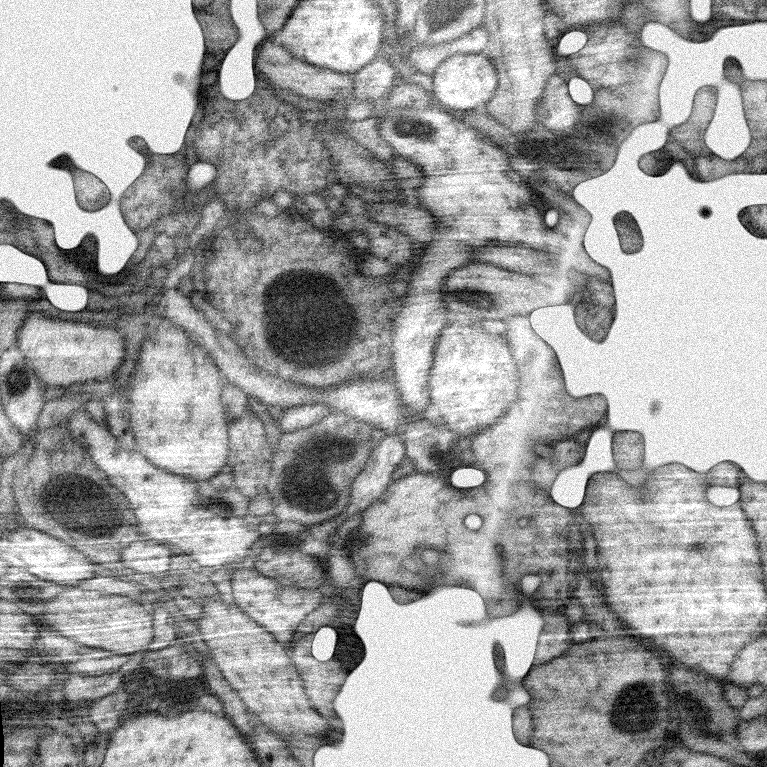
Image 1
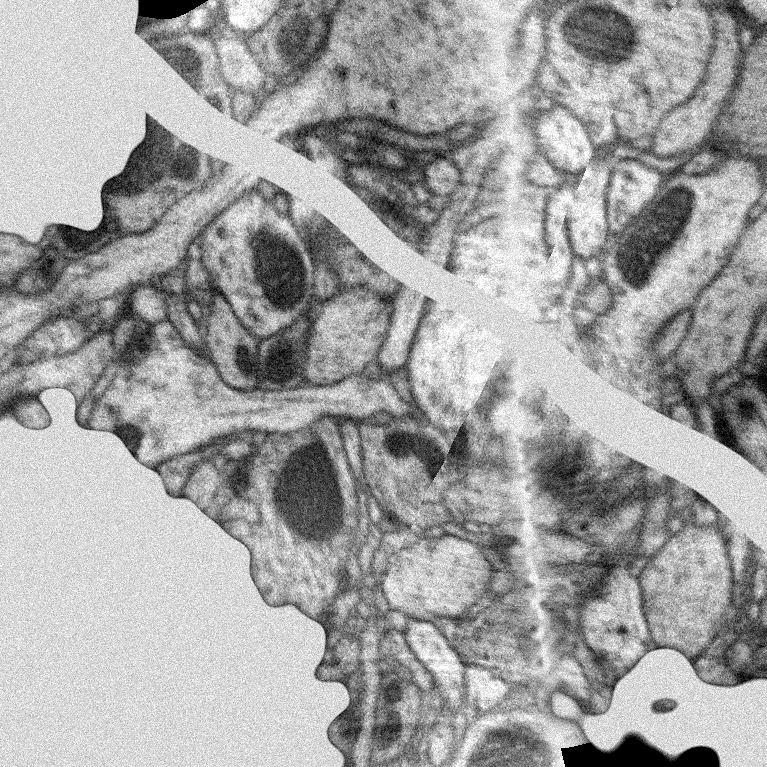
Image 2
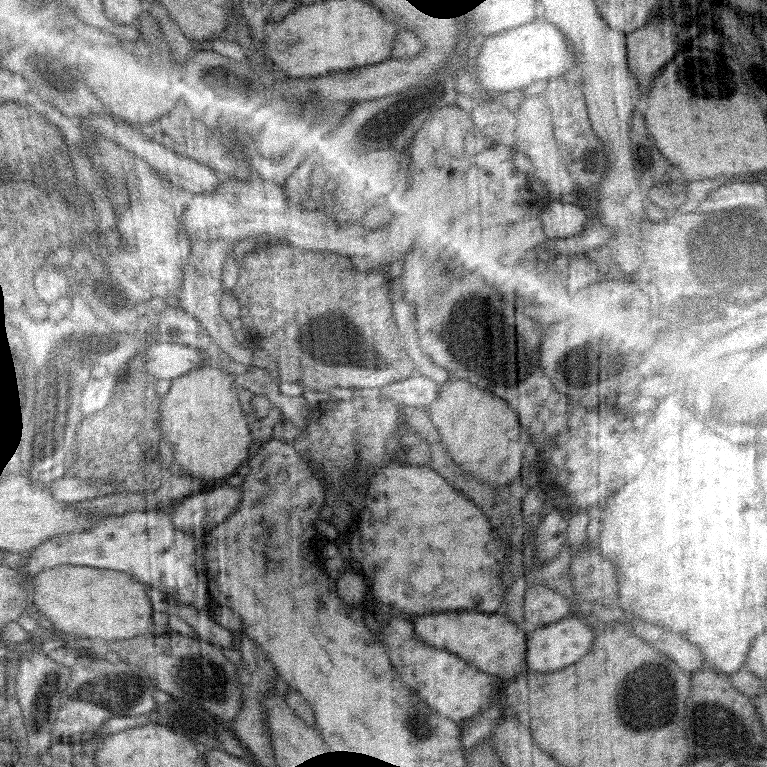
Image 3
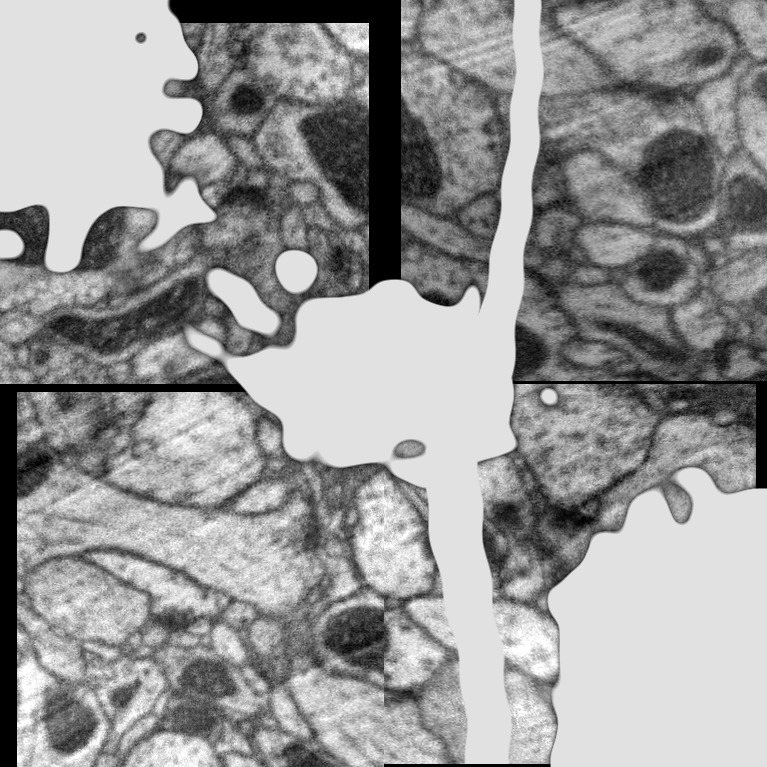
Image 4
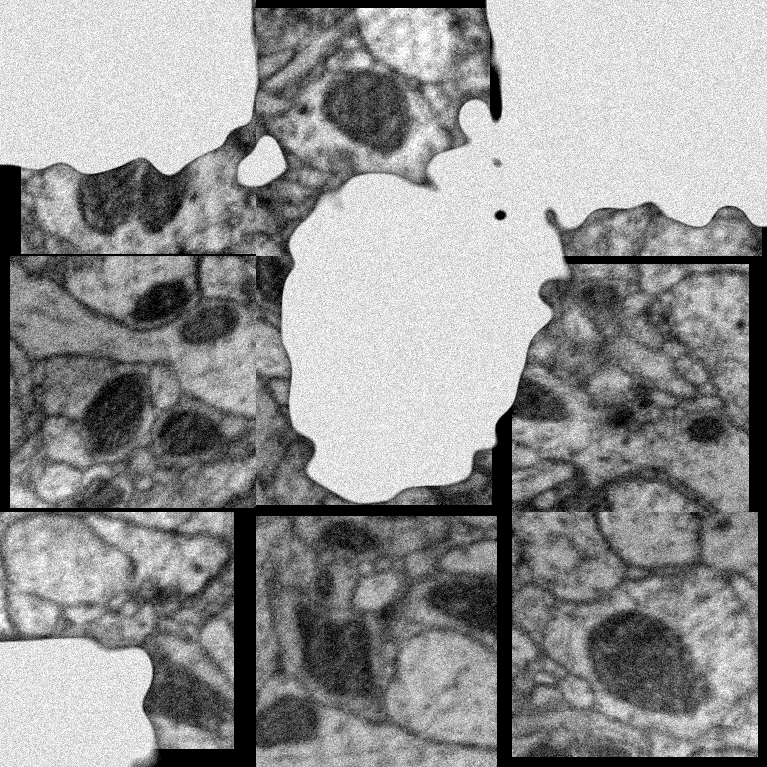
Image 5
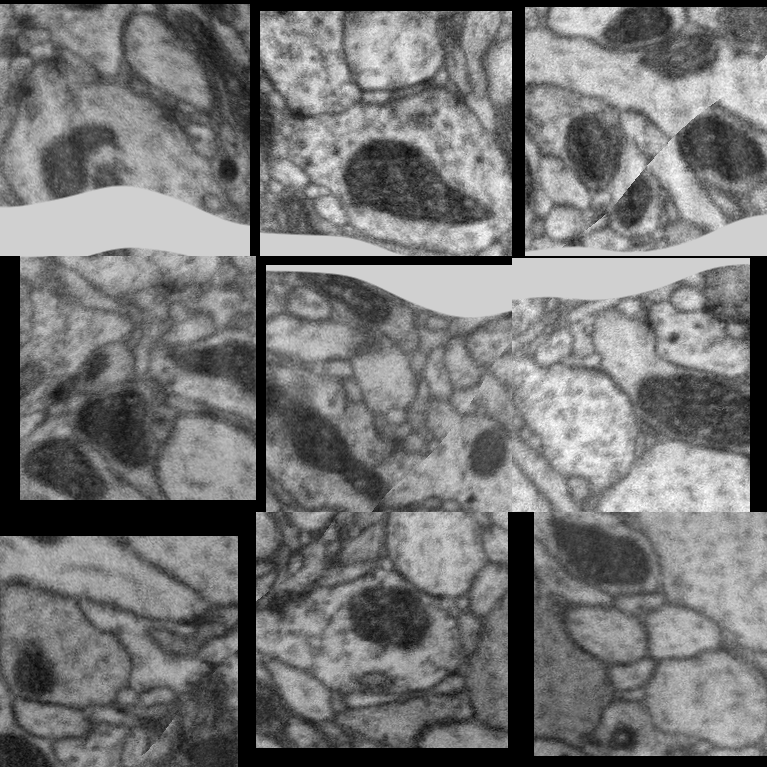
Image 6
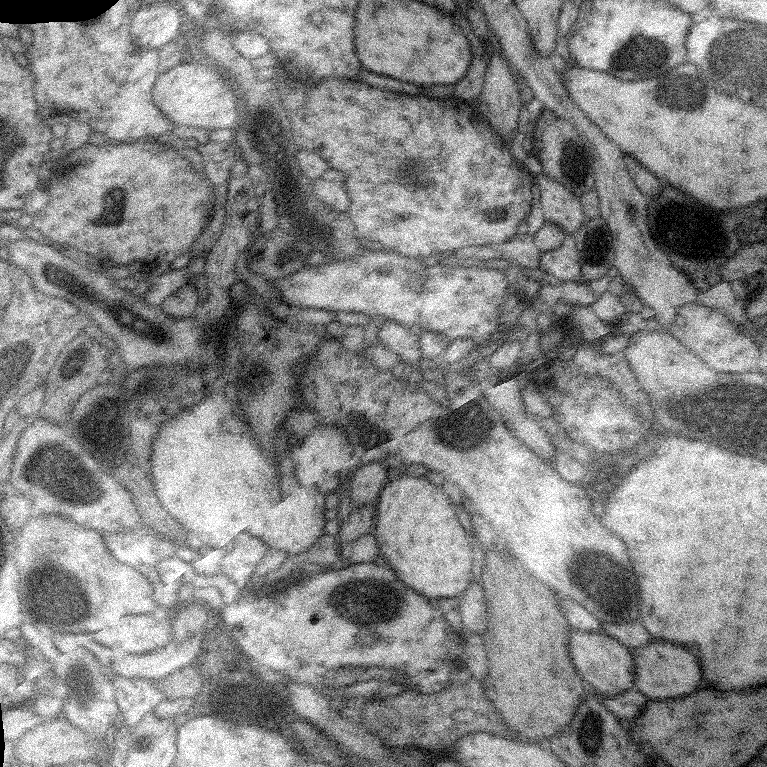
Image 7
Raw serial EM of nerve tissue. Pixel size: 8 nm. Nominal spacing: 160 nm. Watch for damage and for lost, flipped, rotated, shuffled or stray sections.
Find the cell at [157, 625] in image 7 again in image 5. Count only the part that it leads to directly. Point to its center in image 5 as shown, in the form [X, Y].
[35, 617]

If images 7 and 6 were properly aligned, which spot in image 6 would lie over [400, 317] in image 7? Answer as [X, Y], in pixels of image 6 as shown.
[416, 373]

